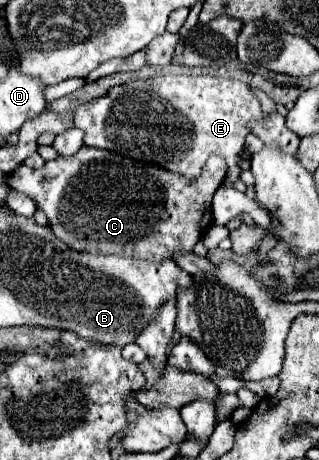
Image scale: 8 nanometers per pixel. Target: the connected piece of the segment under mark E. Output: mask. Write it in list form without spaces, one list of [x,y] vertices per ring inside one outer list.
[[[158,76],[116,86],[106,96],[78,106],[74,124],[86,132],[86,146],[122,152],[134,160],[154,162],[178,174],[182,174],[182,170],[198,170],[198,164],[204,164],[212,152],[218,152],[228,162],[228,174],[214,198],[214,222],[224,226],[228,220],[248,214],[258,226],[270,228],[270,214],[258,206],[256,200],[248,200],[228,186],[228,182],[240,176],[236,160],[250,132],[248,122],[258,120],[260,114],[262,108],[252,86],[240,80],[216,76]]]

